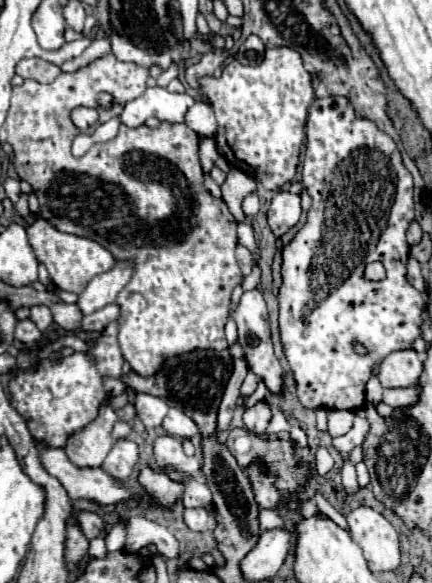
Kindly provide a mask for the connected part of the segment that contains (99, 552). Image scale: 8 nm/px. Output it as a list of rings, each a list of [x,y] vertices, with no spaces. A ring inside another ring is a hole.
[[[106,523],[106,531],[102,531],[102,535],[98,535],[98,537],[88,541],[90,543],[90,547],[88,547],[88,555],[90,557],[106,557],[106,543],[104,543],[104,539],[110,533],[110,529],[112,529],[112,525]]]

